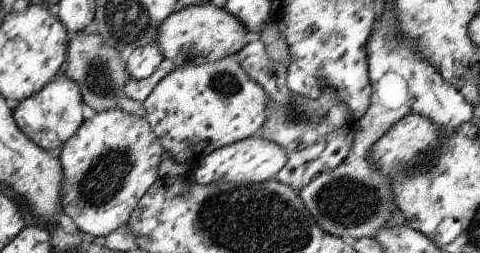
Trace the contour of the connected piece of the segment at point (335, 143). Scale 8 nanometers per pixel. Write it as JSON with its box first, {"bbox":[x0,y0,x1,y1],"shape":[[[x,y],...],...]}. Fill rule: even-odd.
{"bbox":[234,38,355,190],"shape":[[[252,38],[234,56],[247,75],[268,90],[270,104],[267,118],[257,134],[285,150],[287,164],[279,170],[276,180],[296,190],[304,189],[318,174],[334,170],[347,160],[352,152],[352,142],[355,142],[355,134],[348,126],[352,116],[347,105],[339,100],[332,89],[324,84],[321,96],[315,99],[293,93],[287,85],[288,64],[270,59],[259,38]]]}

